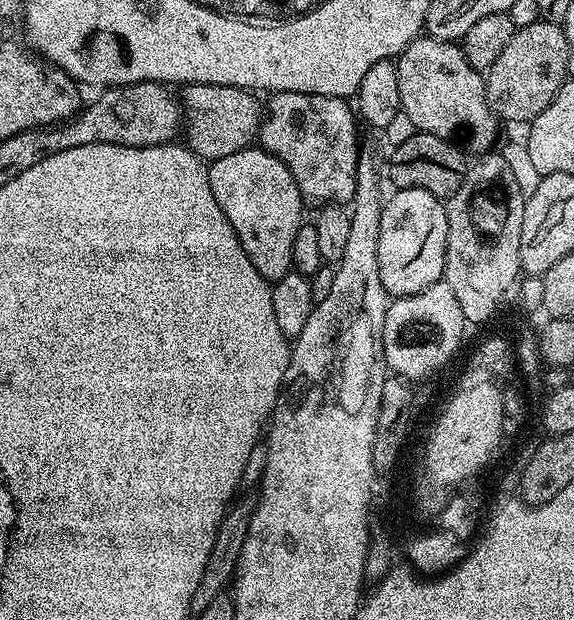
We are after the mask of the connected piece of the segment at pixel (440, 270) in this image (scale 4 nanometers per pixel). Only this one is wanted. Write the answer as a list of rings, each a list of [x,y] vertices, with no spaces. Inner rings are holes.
[[[403,187],[385,200],[380,217],[378,265],[387,296],[415,295],[446,274],[448,217],[446,203],[424,189]]]

